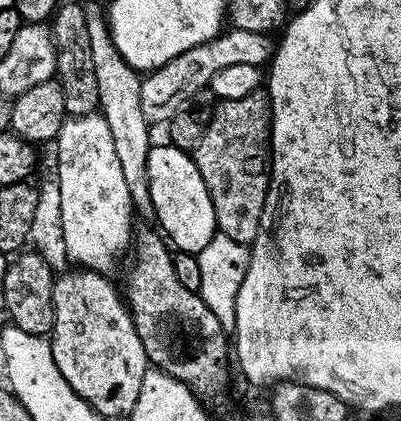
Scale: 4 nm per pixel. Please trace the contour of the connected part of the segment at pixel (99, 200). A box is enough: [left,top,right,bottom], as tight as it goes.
[56,112,136,275]

